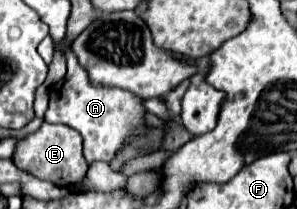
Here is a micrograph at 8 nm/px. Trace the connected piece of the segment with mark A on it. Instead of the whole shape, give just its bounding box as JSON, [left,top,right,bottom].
[45,50,145,164]

